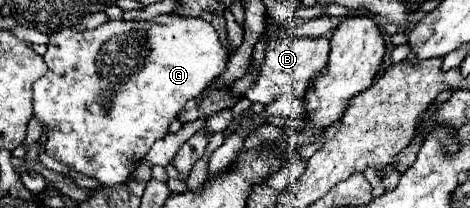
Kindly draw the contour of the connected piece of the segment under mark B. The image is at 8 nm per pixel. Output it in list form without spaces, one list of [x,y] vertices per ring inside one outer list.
[[[274,36],[268,40],[266,58],[260,68],[260,76],[244,96],[250,102],[260,102],[260,104],[272,104],[274,100],[278,100],[284,94],[294,94],[296,98],[302,98],[308,92],[310,84],[326,68],[328,54],[330,54],[330,40],[328,38]]]

